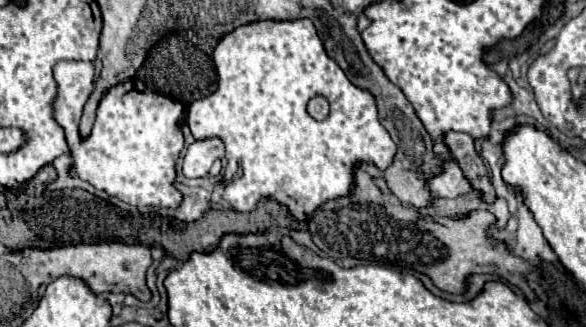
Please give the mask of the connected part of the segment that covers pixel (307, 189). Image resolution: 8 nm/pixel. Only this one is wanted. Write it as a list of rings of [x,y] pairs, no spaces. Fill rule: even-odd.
[[[263,20],[239,26],[217,44],[213,62],[219,74],[219,86],[211,96],[191,104],[187,124],[197,140],[221,138],[227,158],[243,160],[243,174],[239,178],[234,176],[237,164],[232,167],[229,163],[219,182],[219,185],[225,185],[221,198],[231,210],[253,212],[259,200],[273,198],[287,206],[295,220],[309,222],[321,204],[353,192],[357,164],[369,162],[379,170],[385,170],[393,162],[397,146],[377,118],[373,94],[355,86],[341,66],[327,56],[311,20]],[[313,96],[325,96],[329,100],[331,112],[323,122],[317,122],[307,114],[307,102]]]

